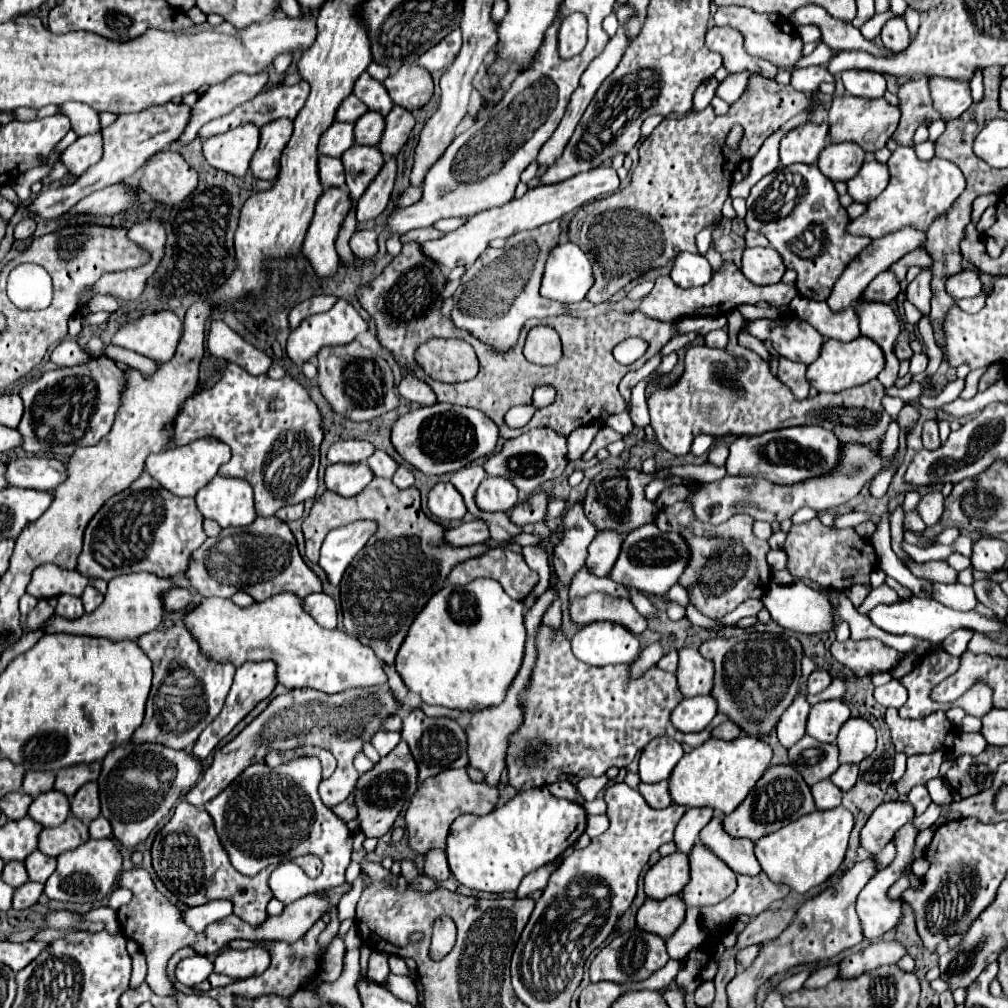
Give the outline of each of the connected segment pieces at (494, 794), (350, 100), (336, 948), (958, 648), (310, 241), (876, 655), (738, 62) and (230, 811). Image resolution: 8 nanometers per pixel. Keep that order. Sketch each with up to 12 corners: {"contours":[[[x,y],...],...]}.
{"contours":[[[466,768],[428,778],[406,810],[408,846],[446,848],[462,814],[486,816],[498,790]],[[350,94],[338,108],[338,122],[356,122],[368,106]],[[352,920],[340,924],[318,974],[324,982],[334,982],[342,972],[344,936]],[[957,630],[943,641],[944,650],[962,655],[974,632]],[[344,188],[316,204],[304,254],[318,276],[338,270],[336,236],[352,208]],[[880,640],[832,644],[856,676],[894,668],[902,654]],[[712,26],[706,46],[730,74],[752,70],[774,78],[778,68],[744,50],[732,26]],[[302,756],[252,764],[204,806],[230,864],[314,854],[346,882],[352,834]]]}

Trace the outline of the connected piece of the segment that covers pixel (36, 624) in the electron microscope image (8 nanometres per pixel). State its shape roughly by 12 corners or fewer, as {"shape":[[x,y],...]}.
{"shape":[[46,600],[28,614],[28,630],[40,626],[52,616],[52,608]]}

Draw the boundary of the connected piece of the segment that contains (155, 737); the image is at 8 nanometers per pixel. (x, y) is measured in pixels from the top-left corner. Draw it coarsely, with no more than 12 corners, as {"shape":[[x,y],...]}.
{"shape":[[186,626],[136,642],[154,664],[132,742],[184,750],[220,714],[236,668]]}

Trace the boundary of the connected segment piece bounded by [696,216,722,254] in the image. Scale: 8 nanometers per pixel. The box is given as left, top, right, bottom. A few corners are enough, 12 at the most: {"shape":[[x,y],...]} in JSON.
{"shape":[[720,216],[712,226],[696,236],[698,252],[706,254],[712,244],[712,234],[720,228]]}

